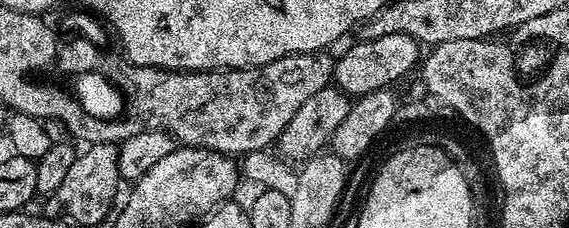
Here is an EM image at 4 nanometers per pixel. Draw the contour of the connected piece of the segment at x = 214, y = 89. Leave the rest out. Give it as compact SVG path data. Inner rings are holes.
M327 52L295 53L259 69L206 69L203 73L186 73L183 69L164 69L164 93L148 93L148 101L138 103L135 112L150 129L162 129L176 138L181 146L209 149L215 153L245 155L260 153L267 145L275 146L282 131L294 119L298 107L315 95L329 88L332 81L333 58Z

